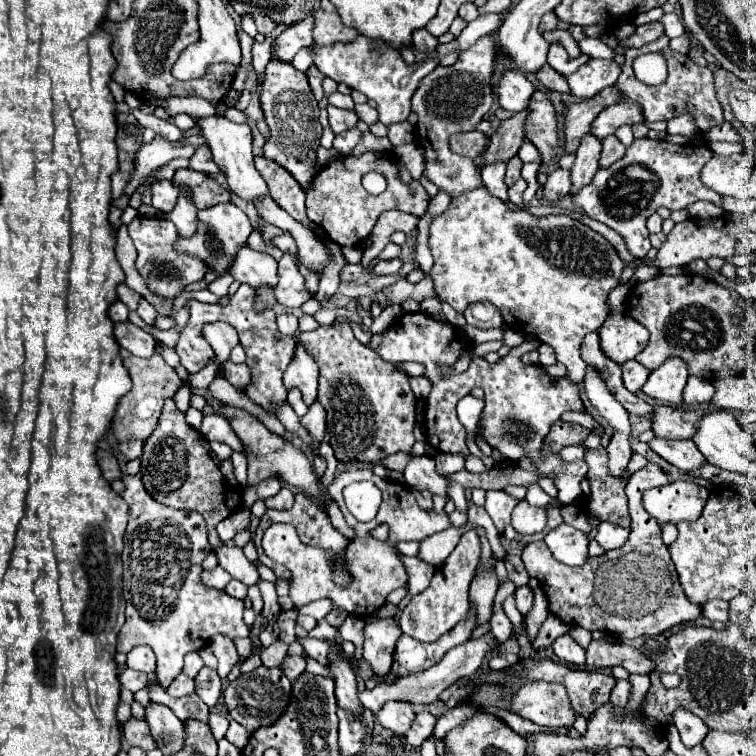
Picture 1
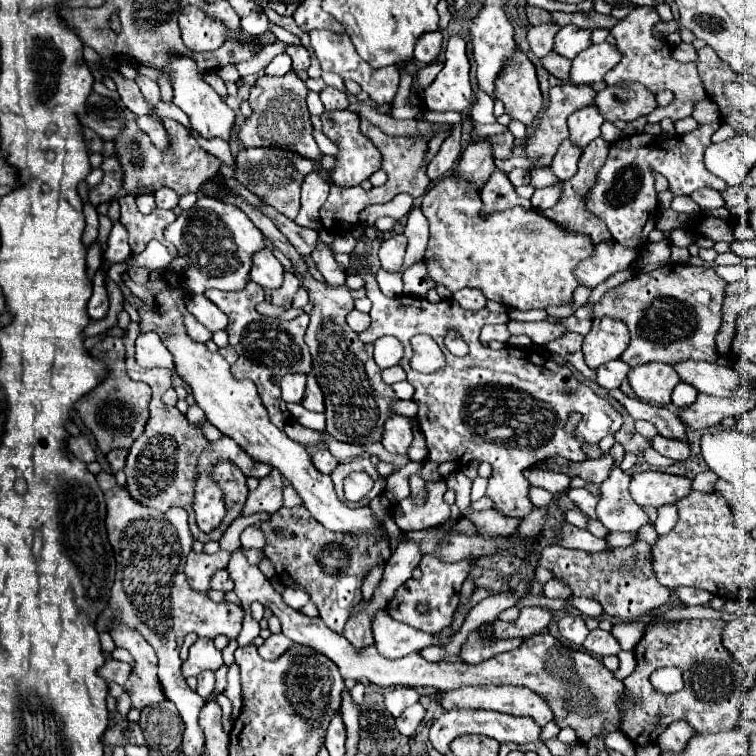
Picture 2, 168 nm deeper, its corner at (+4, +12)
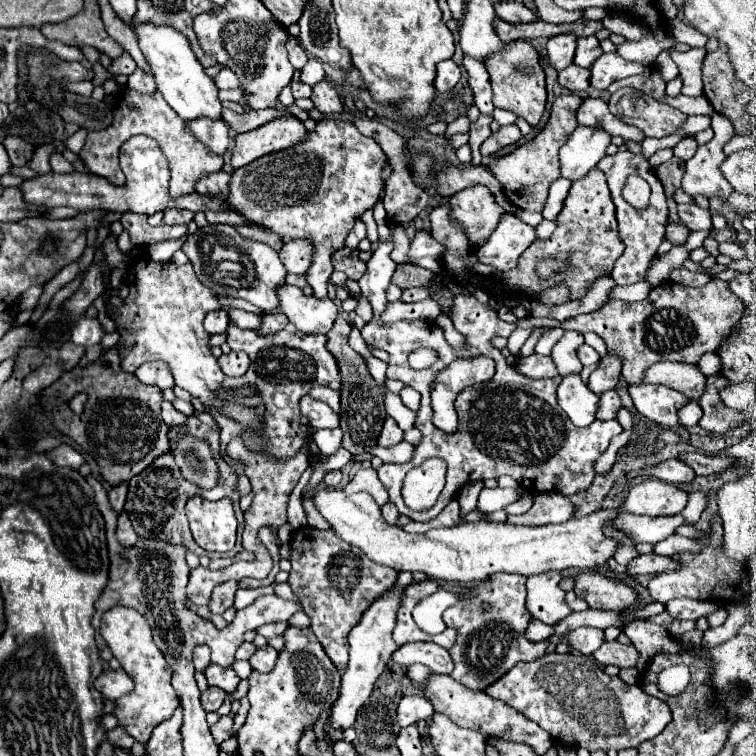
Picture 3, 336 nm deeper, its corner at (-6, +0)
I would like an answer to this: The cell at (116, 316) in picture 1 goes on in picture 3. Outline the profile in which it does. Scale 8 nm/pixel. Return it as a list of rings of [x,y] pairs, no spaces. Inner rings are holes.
[[[82,316],[70,332],[70,342],[78,346],[94,346],[102,340],[102,336],[104,336],[104,330],[98,324],[98,320]]]

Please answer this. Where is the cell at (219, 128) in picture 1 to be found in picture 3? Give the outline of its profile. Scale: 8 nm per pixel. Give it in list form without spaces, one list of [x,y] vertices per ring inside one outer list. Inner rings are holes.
[[[130,20],[130,26],[138,38],[138,48],[142,50],[154,78],[156,88],[162,92],[164,100],[174,108],[174,112],[184,120],[196,120],[196,118],[222,118],[222,106],[218,100],[218,88],[214,86],[212,78],[204,74],[202,64],[196,60],[188,38],[182,32],[176,32],[172,26],[160,26],[160,24],[134,24]]]

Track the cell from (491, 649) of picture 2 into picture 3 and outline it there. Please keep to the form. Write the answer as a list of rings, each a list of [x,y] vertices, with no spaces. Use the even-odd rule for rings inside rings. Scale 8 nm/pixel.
[[[498,572],[496,576],[490,576],[486,582],[460,592],[460,600],[454,606],[450,606],[442,618],[448,628],[454,628],[458,632],[456,644],[448,650],[454,660],[454,672],[450,676],[474,692],[482,692],[484,688],[492,686],[514,664],[532,662],[532,660],[542,658],[546,654],[546,648],[550,646],[550,640],[532,642],[526,638],[526,628],[532,620],[532,614],[526,608],[526,578],[520,574]]]

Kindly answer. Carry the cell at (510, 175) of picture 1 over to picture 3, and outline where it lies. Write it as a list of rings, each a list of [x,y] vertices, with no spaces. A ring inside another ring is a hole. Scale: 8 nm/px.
[[[516,124],[500,126],[500,130],[498,130],[498,132],[490,134],[490,138],[488,138],[488,140],[484,140],[484,144],[480,146],[480,152],[482,152],[482,156],[490,156],[490,154],[494,154],[494,152],[496,152],[496,150],[500,150],[500,148],[504,148],[504,146],[508,146],[508,144],[518,142],[520,138],[522,138],[522,134],[520,134],[520,130],[518,130],[518,126],[516,126]]]

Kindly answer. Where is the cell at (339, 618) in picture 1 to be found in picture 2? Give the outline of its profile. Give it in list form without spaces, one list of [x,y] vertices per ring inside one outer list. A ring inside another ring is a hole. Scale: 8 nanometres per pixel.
[[[304,506],[280,508],[266,522],[262,522],[260,530],[266,536],[264,552],[276,568],[276,578],[280,584],[286,586],[286,582],[294,582],[296,588],[306,590],[312,596],[312,602],[318,606],[320,618],[338,634],[342,634],[352,606],[362,600],[360,586],[366,572],[380,560],[390,558],[386,540],[366,536],[366,532],[358,536],[348,532],[332,532],[318,524],[318,520],[314,520]],[[274,528],[284,530],[282,540],[274,536]]]

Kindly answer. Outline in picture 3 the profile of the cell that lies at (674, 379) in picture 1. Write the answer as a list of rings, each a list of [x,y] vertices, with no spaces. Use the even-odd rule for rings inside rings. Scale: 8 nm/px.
[[[638,384],[638,386],[630,386],[630,396],[634,400],[634,406],[638,408],[638,412],[660,424],[660,426],[670,426],[670,428],[678,428],[678,416],[676,412],[688,404],[690,400],[680,394],[678,390],[672,390],[668,386],[656,386],[656,384]]]

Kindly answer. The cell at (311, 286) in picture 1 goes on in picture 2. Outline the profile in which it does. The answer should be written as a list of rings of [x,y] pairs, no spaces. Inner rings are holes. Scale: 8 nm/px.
[[[208,182],[202,186],[206,196],[216,196],[228,204],[236,204],[254,224],[262,230],[262,234],[278,248],[284,256],[288,256],[294,264],[294,274],[300,280],[300,286],[306,288],[310,302],[314,304],[314,312],[310,312],[310,324],[306,330],[306,344],[312,354],[312,372],[324,390],[324,404],[326,404],[326,432],[332,434],[340,442],[350,444],[368,444],[368,442],[380,442],[382,440],[382,428],[390,416],[396,416],[390,408],[392,402],[398,402],[394,390],[390,384],[382,380],[382,370],[374,362],[374,346],[364,344],[358,340],[358,334],[348,326],[346,316],[354,310],[354,300],[364,296],[364,288],[352,290],[346,284],[342,286],[328,286],[318,280],[308,270],[308,264],[304,256],[298,256],[296,248],[288,244],[286,236],[274,226],[270,218],[266,218],[262,212],[252,208],[246,200],[234,198],[234,196],[222,196],[218,192],[218,186]]]

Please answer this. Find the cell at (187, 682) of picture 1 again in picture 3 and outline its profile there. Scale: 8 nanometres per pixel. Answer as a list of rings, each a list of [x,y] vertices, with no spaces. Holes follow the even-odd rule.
[[[210,664],[206,668],[206,678],[208,678],[208,686],[218,686],[218,688],[226,690],[228,694],[236,692],[238,682],[240,682],[238,674],[232,668],[220,668],[216,664]]]

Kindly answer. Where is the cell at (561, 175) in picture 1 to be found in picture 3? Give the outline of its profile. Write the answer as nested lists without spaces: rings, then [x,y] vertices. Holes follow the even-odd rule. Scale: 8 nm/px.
[[[578,126],[568,142],[560,148],[562,176],[572,182],[584,178],[586,172],[604,158],[610,138],[612,136],[600,128]]]

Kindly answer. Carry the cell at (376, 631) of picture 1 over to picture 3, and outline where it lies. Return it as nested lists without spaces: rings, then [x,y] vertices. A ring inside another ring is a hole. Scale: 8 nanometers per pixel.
[[[432,642],[404,644],[392,654],[392,658],[402,666],[420,662],[420,664],[428,666],[432,672],[438,672],[438,674],[450,674],[452,668],[454,668],[448,650],[444,650],[442,646],[436,646]]]

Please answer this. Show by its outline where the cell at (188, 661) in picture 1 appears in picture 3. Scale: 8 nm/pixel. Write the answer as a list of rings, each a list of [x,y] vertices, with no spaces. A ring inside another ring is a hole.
[[[204,644],[196,646],[194,652],[192,652],[192,656],[194,656],[194,666],[196,666],[196,670],[204,670],[204,668],[210,664],[210,648],[204,646]]]

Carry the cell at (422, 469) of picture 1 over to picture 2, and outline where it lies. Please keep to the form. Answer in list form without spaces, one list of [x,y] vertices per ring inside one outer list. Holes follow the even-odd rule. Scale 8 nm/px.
[[[394,416],[384,424],[382,446],[392,454],[408,454],[412,444],[412,420],[406,416]]]

